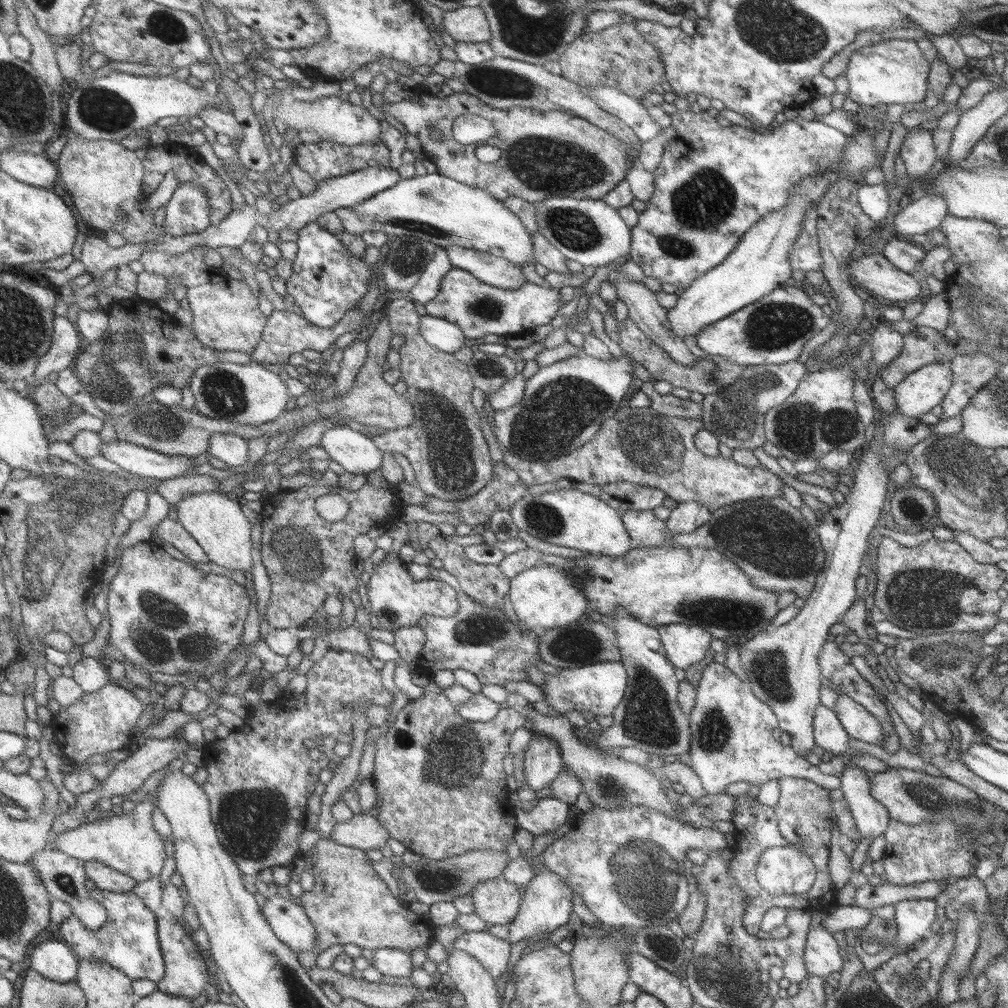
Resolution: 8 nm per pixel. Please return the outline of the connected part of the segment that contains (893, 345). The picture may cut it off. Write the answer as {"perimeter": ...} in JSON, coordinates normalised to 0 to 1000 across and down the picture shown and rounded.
{"perimeter":[[[879,318],[868,325],[864,339],[865,356],[871,367],[883,362],[896,346],[896,332]]]}

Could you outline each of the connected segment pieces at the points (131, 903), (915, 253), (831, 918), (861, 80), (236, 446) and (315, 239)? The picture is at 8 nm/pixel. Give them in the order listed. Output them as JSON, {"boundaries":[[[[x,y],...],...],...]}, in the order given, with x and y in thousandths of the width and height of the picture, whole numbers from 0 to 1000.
{"boundaries":[[[[101,883],[91,884],[108,905],[107,915],[99,923],[89,923],[75,908],[59,919],[66,936],[69,936],[82,953],[105,953],[128,966],[133,972],[152,972],[158,975],[166,968],[166,952],[158,928],[158,910],[134,886]]],[[[881,235],[881,242],[878,243],[875,252],[891,268],[904,272],[909,262],[918,255],[917,247],[914,243],[907,242],[889,235]]],[[[831,898],[830,903],[824,907],[818,908],[816,918],[821,925],[825,927],[832,923],[851,923],[863,917],[867,904],[860,901],[853,901],[849,898]]],[[[879,39],[862,42],[843,57],[841,96],[845,101],[859,106],[883,105],[917,101],[922,86],[924,62],[919,60],[907,39]]],[[[216,430],[210,434],[207,449],[226,462],[243,462],[248,454],[248,437],[232,430]]],[[[312,220],[311,222],[308,222],[307,224],[304,224],[304,226],[300,227],[300,229],[297,230],[298,235],[296,237],[297,242],[297,250],[295,255],[293,256],[293,262],[292,262],[292,269],[289,274],[289,276],[286,278],[286,291],[289,292],[293,296],[294,305],[297,309],[300,310],[300,312],[310,320],[313,323],[318,323],[321,325],[329,325],[330,323],[333,323],[336,321],[337,318],[340,317],[341,314],[344,313],[345,309],[347,307],[350,307],[353,303],[356,303],[357,300],[359,300],[359,296],[367,290],[367,280],[369,280],[369,276],[371,276],[371,273],[375,273],[375,276],[378,275],[377,272],[371,272],[371,268],[369,267],[369,263],[364,258],[358,258],[357,256],[353,256],[351,252],[341,242],[339,242],[339,238],[335,236],[335,234],[328,229],[325,229],[323,226],[319,225],[314,220]]]]}

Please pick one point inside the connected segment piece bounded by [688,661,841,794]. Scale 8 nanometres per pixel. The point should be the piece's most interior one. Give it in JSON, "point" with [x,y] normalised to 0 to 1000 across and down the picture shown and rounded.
{"point":[729,732]}

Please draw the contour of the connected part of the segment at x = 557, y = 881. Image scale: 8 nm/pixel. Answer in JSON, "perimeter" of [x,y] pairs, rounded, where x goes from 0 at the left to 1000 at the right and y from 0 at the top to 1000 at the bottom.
{"perimeter":[[[539,861],[536,865],[530,864],[531,868],[527,874],[518,880],[518,897],[515,899],[514,908],[508,915],[504,916],[505,927],[503,934],[507,937],[512,937],[516,933],[521,931],[528,931],[528,929],[534,929],[534,927],[547,927],[556,919],[563,916],[565,907],[567,907],[568,901],[568,883],[562,877],[551,865]]]}

